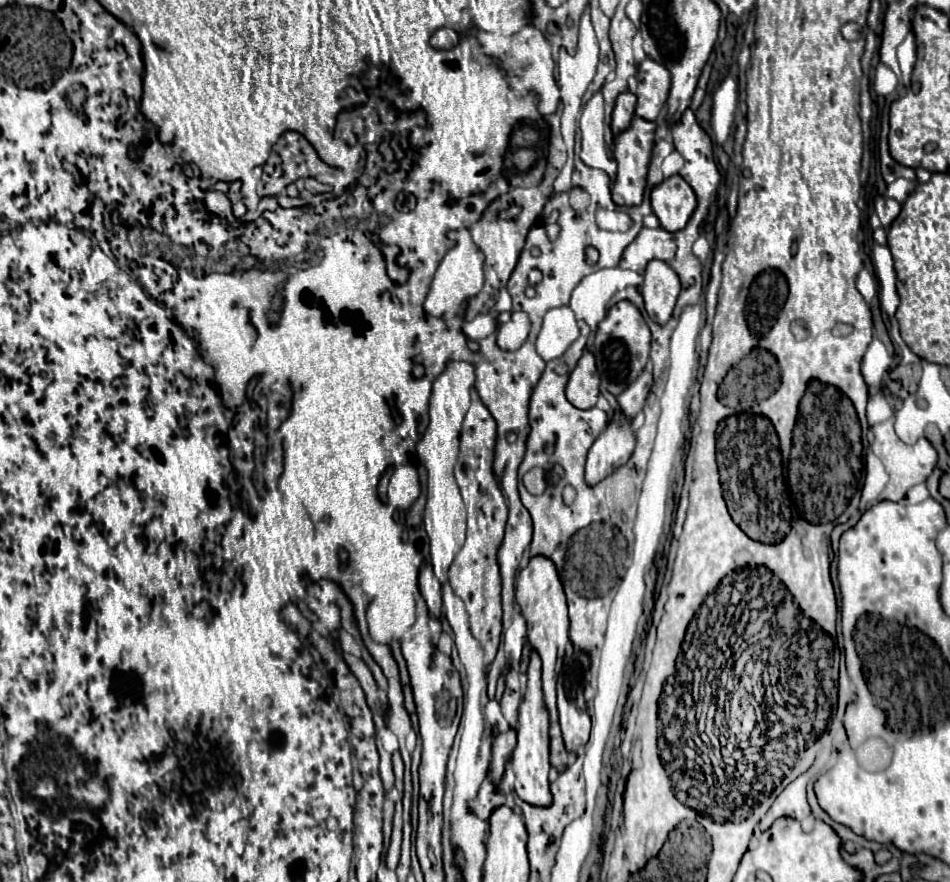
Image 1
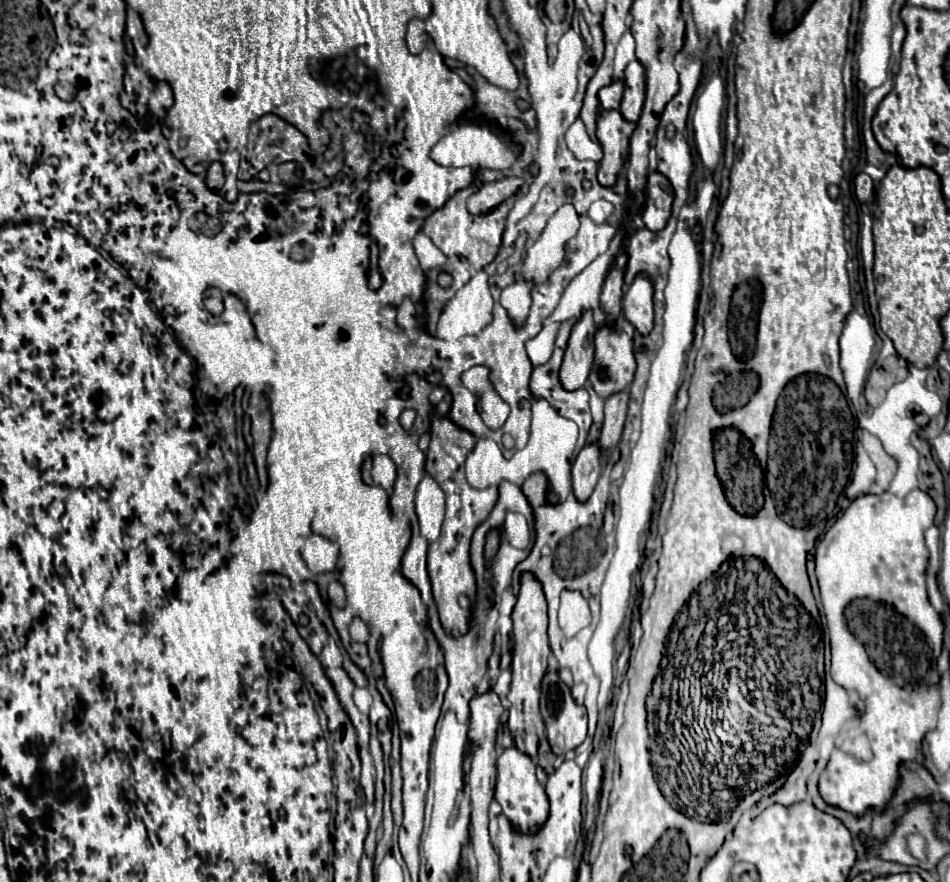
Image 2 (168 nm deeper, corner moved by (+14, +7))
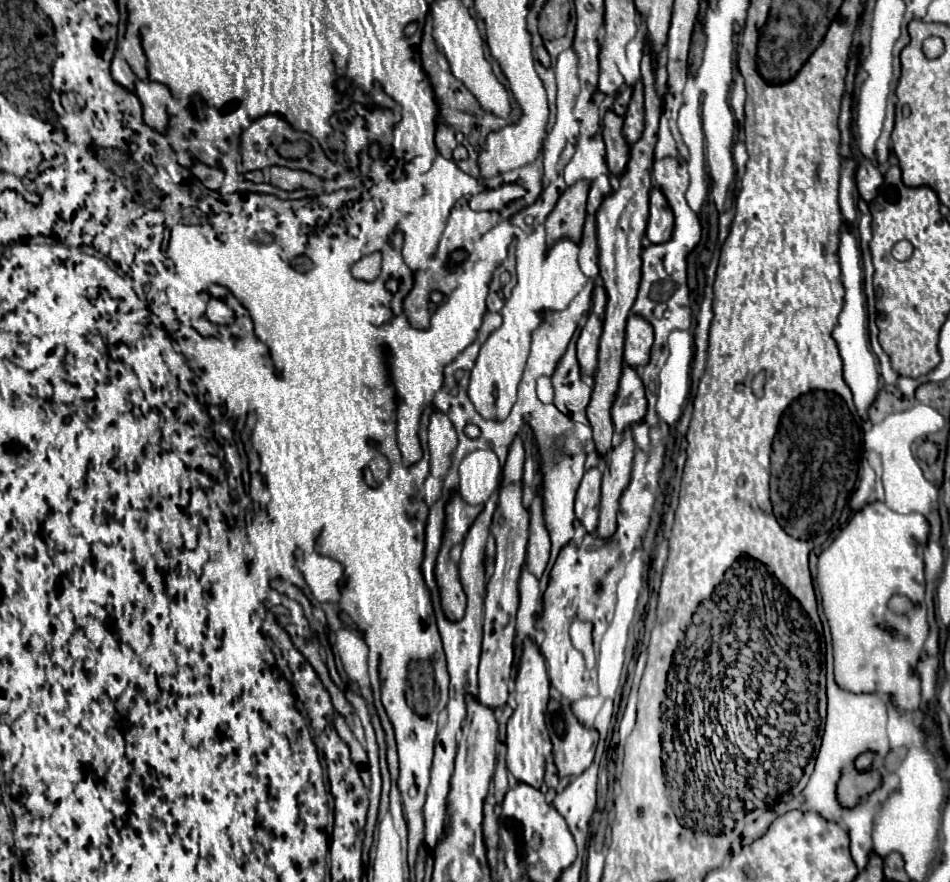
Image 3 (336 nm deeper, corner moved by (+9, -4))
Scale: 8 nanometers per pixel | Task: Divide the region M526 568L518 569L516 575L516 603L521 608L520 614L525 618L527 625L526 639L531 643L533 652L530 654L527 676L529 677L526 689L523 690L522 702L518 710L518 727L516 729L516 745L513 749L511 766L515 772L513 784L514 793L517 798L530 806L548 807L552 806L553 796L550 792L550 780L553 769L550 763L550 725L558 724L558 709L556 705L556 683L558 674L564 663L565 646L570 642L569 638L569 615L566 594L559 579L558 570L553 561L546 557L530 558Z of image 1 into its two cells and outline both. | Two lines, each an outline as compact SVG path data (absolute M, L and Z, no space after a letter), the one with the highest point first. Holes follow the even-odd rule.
M541 556L530 559L526 568L518 569L516 575L516 603L519 604L520 614L525 618L527 625L526 639L531 643L533 651L540 656L543 701L549 713L550 725L554 725L558 724L557 677L564 663L565 646L570 642L568 607L562 581L559 579L554 562Z
M533 651L530 654L530 660L527 670L529 679L526 689L523 690L522 702L518 710L516 745L510 760L513 772L515 772L513 790L517 798L530 806L548 807L553 803L553 796L550 792L552 775L549 776L549 772L553 772L550 763L550 718L545 709L545 701L543 701L540 656Z

